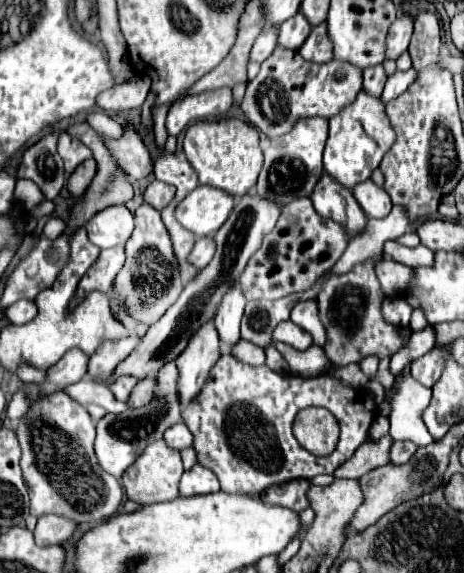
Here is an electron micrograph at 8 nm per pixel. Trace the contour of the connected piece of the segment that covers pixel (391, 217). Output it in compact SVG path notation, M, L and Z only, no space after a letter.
M393 207L393 211L385 219L369 219L369 227L363 235L353 239L341 259L335 263L331 273L345 273L355 263L361 263L373 255L383 251L383 243L389 239L397 239L407 231L407 215L401 207Z

